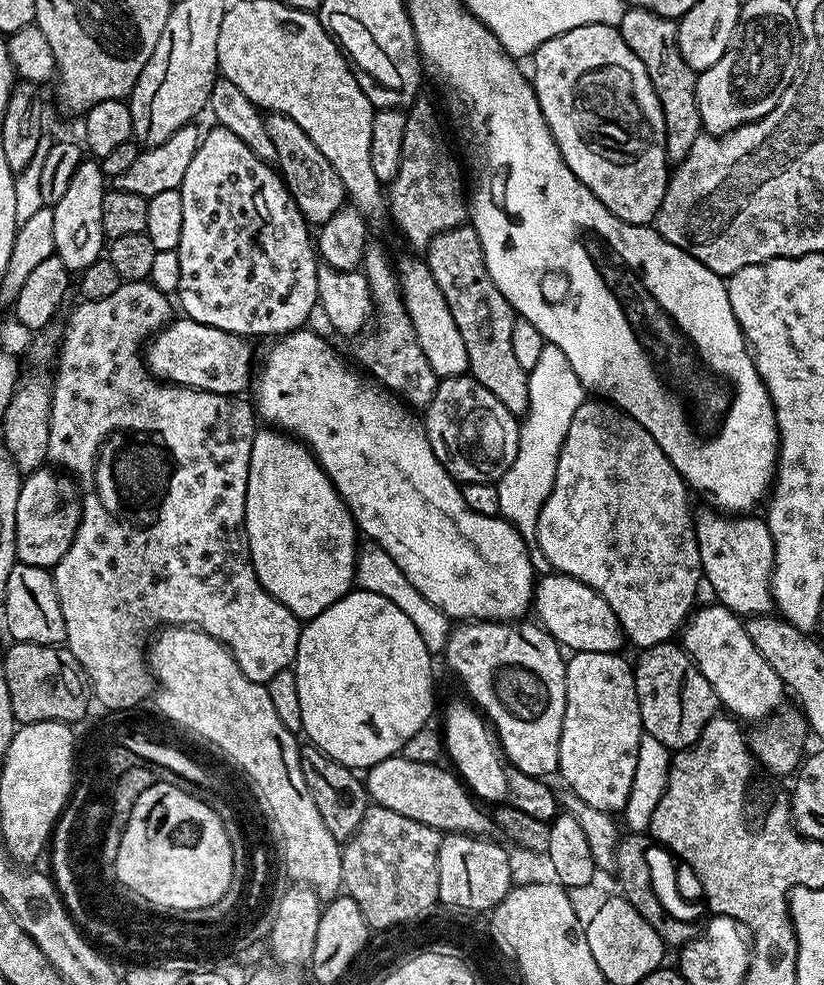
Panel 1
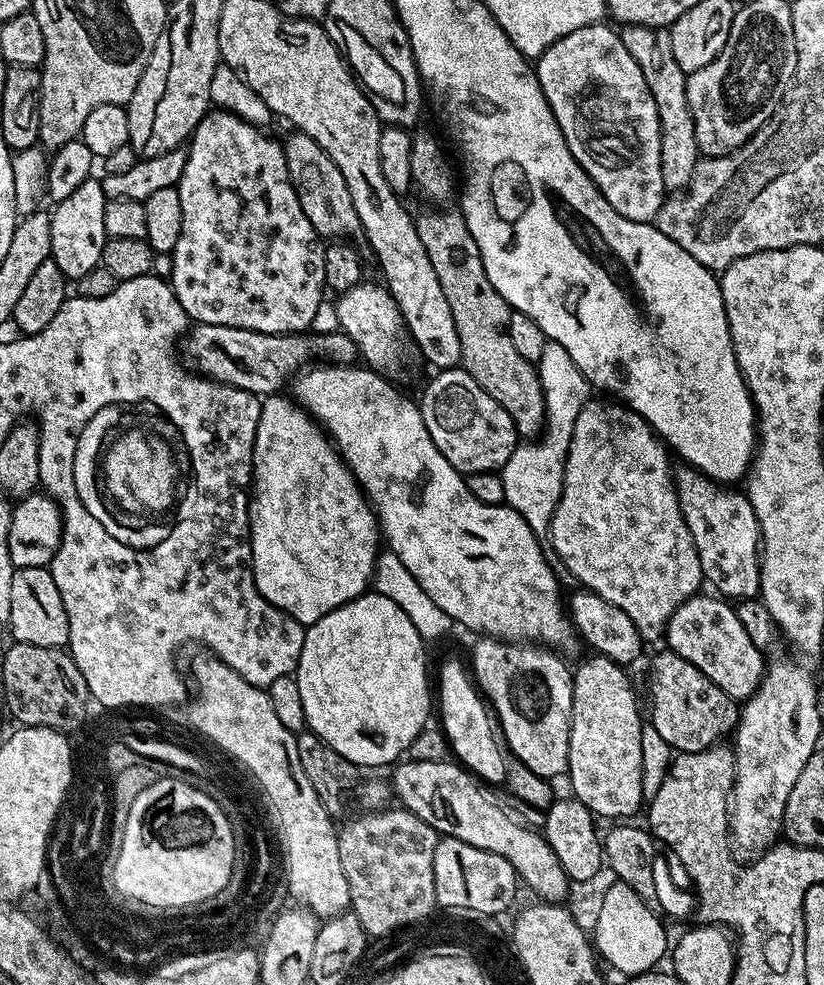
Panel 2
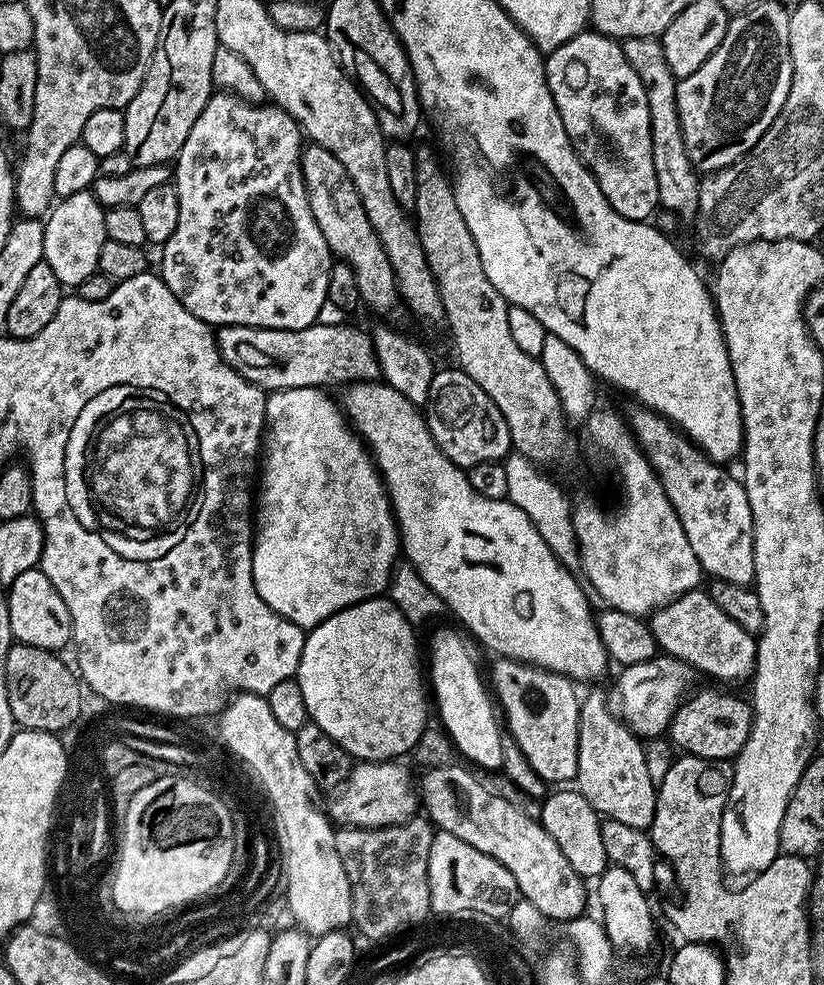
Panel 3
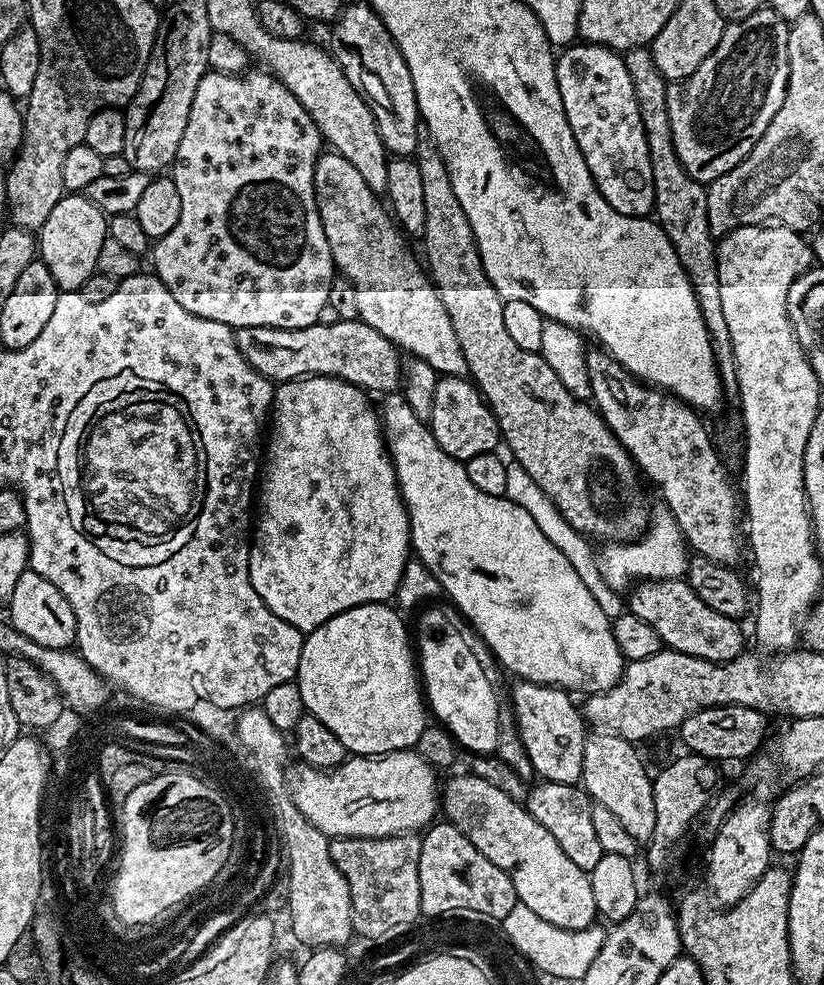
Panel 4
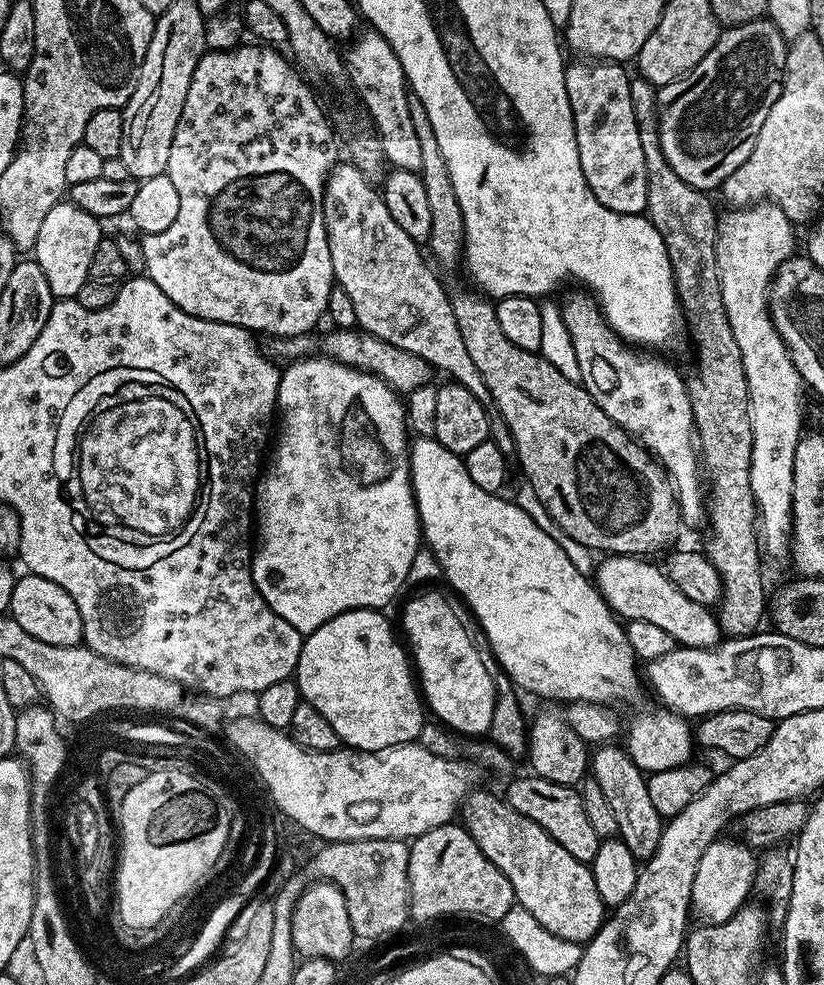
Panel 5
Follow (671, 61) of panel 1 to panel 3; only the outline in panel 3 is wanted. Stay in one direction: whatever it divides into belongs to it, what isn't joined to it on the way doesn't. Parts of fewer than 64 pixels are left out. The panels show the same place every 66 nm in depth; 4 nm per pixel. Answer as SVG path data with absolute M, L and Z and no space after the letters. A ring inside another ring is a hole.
M626 38L622 41L626 62L634 66L634 74L642 78L646 90L646 102L650 108L650 154L654 154L654 178L658 178L659 207L672 213L673 217L691 221L698 210L698 194L701 177L686 154L686 142L682 142L682 122L678 122L676 85L678 77L666 66L666 54L662 54L659 39Z

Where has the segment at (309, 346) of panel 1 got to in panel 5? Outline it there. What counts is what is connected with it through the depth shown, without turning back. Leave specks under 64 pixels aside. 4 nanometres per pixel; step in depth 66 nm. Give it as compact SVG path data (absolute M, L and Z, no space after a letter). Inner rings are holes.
M416 438L410 444L410 466L412 467L412 492L416 496L416 509L420 515L420 527L422 529L423 543L433 552L440 563L440 570L443 579L448 579L448 584L454 591L460 592L460 596L466 607L476 617L482 631L488 639L487 645L496 663L514 683L517 689L525 688L528 692L533 692L536 696L545 696L548 700L564 700L571 702L574 700L594 700L597 702L616 702L612 700L636 700L640 696L640 684L642 688L642 672L638 667L636 651L630 646L625 625L621 623L615 612L609 608L604 597L600 595L600 590L589 577L582 575L566 558L566 550L526 510L522 510L511 499L503 500L505 497L500 494L493 494L482 490L482 486L474 486L470 474L466 474L466 466L463 459L455 452L446 450L435 438Z

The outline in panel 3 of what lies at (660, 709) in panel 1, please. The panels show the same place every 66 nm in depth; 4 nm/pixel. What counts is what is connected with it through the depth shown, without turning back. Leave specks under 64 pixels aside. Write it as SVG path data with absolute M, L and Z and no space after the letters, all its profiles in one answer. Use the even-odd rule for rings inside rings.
M704 688L701 692L695 692L681 703L671 724L668 725L667 735L671 743L681 753L703 760L731 761L742 750L752 729L751 703L747 699L739 700L728 692L719 692L716 688Z

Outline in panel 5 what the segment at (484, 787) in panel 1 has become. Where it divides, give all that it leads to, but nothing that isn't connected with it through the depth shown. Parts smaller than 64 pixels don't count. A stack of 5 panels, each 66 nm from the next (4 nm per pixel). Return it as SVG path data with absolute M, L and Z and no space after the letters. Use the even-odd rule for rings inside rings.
M424 590L404 608L407 647L418 673L423 699L439 723L461 737L483 737L489 731L494 713L495 684L486 668L485 655L471 640L466 626L454 614L453 601L436 592Z

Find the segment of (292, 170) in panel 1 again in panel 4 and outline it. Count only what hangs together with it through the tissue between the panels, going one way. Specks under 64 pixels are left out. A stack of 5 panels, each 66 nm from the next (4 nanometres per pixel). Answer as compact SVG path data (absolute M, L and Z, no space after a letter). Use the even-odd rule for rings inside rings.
M324 150L321 151L314 170L314 190L318 214L322 218L322 230L330 246L335 271L354 286L359 319L364 320L366 326L374 326L374 330L378 330L378 334L396 345L401 353L425 360L427 364L434 366L438 374L467 377L466 354L462 354L458 334L454 334L454 322L450 322L450 314L446 314L446 306L442 306L438 290L421 261L416 261L411 250L404 245L405 237L394 223L389 209L382 203L381 197L370 190L370 186L366 186L366 178L362 178L358 169L351 162L346 162L346 158L339 152Z

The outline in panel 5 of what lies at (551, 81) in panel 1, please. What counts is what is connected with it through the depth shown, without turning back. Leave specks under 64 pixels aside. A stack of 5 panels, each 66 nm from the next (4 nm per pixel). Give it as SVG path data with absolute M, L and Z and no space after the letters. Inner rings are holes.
M580 58L575 61L577 64L569 63L564 69L566 78L566 94L570 98L572 107L572 117L574 118L574 130L576 131L576 141L578 142L578 158L582 162L582 174L586 174L586 182L590 190L594 190L594 198L602 202L615 212L639 216L647 209L648 206L648 183L646 182L646 158L642 158L642 138L638 138L638 122L634 118L634 106L630 102L630 82L628 81L629 73L623 72L621 65L616 62L601 62L591 58Z

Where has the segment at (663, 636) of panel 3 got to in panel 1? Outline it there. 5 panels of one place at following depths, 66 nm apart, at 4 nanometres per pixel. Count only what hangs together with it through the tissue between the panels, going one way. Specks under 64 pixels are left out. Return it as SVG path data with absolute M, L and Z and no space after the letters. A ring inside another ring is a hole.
M711 603L705 608L697 607L689 615L682 628L682 647L698 666L706 682L710 682L717 701L723 707L725 704L729 708L725 709L733 717L741 721L763 722L779 709L776 707L786 697L782 678L778 678L774 666L770 666L770 662L758 654L758 646L750 642L750 634L746 634L744 629L744 620L723 604Z

